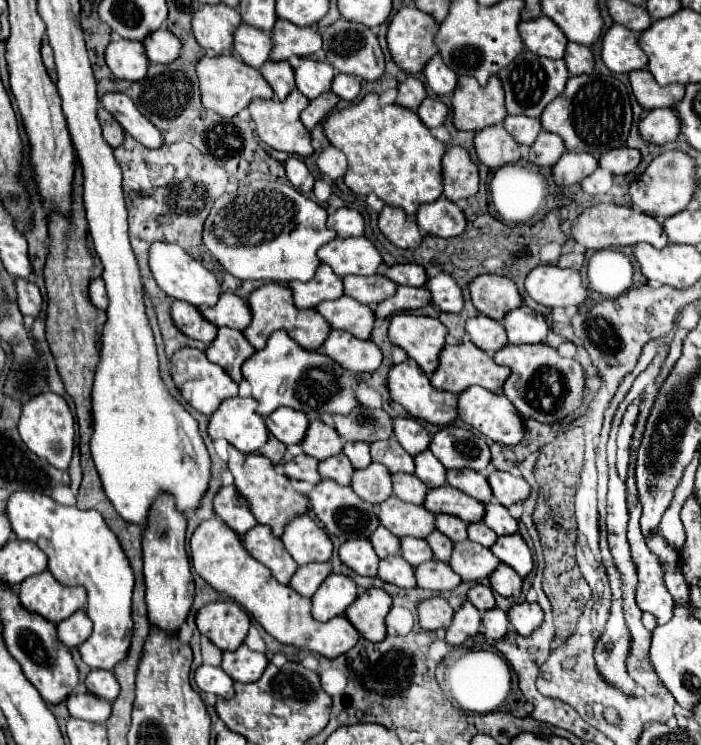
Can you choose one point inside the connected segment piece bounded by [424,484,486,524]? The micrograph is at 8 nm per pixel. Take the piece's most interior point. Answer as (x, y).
(447, 499)

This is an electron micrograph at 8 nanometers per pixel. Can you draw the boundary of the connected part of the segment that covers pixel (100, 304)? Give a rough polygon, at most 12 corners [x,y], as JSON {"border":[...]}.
{"border":[[92,278],[88,286],[96,308],[106,310],[108,296],[102,278]]}

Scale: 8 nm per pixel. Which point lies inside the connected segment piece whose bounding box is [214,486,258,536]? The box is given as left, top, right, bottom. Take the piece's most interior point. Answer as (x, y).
(229, 505)

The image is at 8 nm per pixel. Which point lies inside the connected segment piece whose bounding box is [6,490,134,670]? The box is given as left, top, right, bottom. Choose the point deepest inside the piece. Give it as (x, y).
(81, 549)

